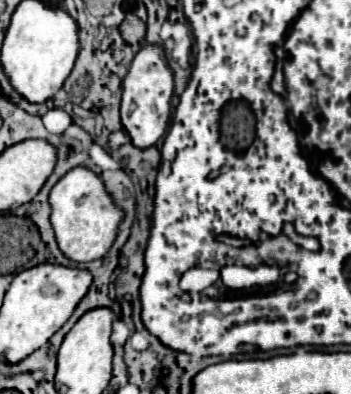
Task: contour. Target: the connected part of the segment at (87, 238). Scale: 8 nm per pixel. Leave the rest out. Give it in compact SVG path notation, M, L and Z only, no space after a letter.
M82 166L72 168L54 184L48 200L52 208L50 224L54 228L60 252L72 262L92 262L104 258L118 234L122 210L114 206L112 196L106 192L100 176Z

